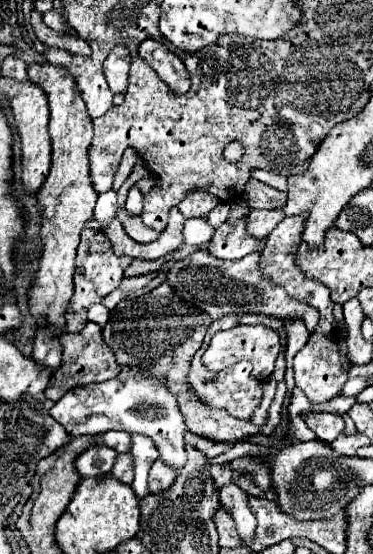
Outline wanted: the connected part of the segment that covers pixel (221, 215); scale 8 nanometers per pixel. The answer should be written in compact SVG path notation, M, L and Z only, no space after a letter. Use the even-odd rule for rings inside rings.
M221 202L221 204L217 204L217 206L209 212L207 222L209 222L213 228L219 228L219 226L227 220L227 216L229 216L229 204L227 204L227 202Z

